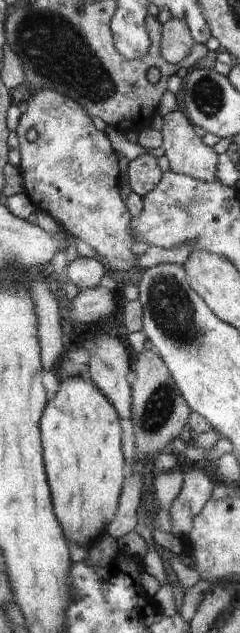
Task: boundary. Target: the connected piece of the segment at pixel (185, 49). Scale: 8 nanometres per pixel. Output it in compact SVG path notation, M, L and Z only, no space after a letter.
M171 18L166 24L163 24L161 53L166 62L173 65L178 64L190 54L195 44L186 22Z

